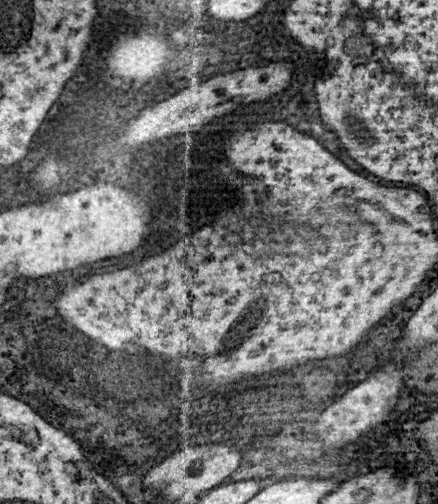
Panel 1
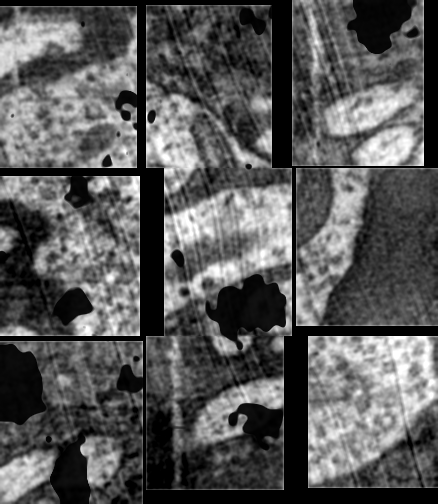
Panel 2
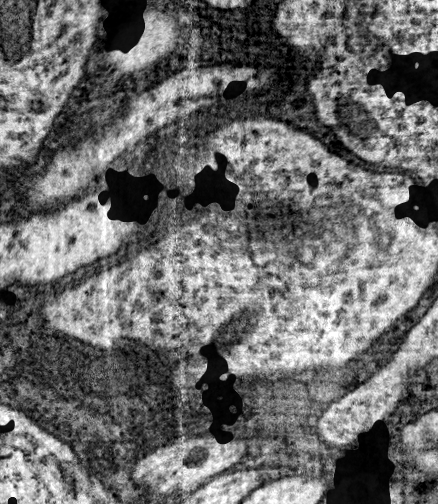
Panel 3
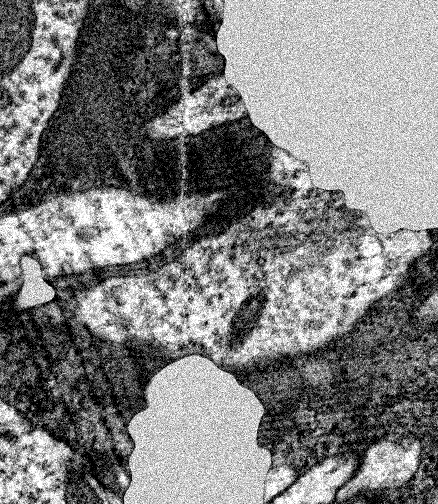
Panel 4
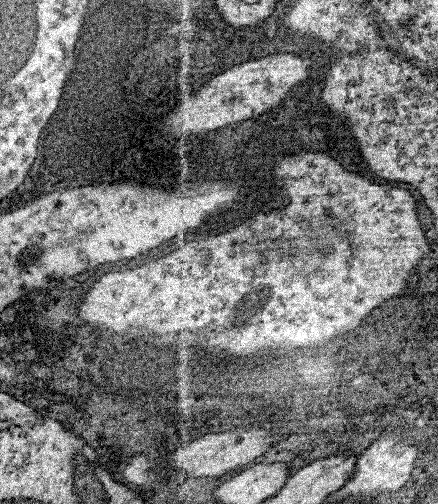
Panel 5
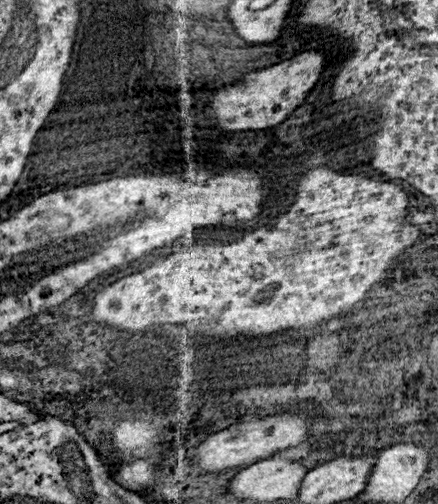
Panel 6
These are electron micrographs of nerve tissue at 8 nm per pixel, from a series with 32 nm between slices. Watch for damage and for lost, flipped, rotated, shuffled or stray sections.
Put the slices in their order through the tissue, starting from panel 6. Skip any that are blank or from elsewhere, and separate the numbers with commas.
6, 2, 5, 4, 1, 3

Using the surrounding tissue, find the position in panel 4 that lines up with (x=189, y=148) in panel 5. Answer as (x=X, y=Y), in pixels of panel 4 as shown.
(x=189, y=147)

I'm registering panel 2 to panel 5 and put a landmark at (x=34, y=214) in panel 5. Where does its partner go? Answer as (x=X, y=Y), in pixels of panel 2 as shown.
(x=200, y=214)

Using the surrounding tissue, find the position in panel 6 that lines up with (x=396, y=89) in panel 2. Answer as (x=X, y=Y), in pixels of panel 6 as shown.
(x=271, y=429)

